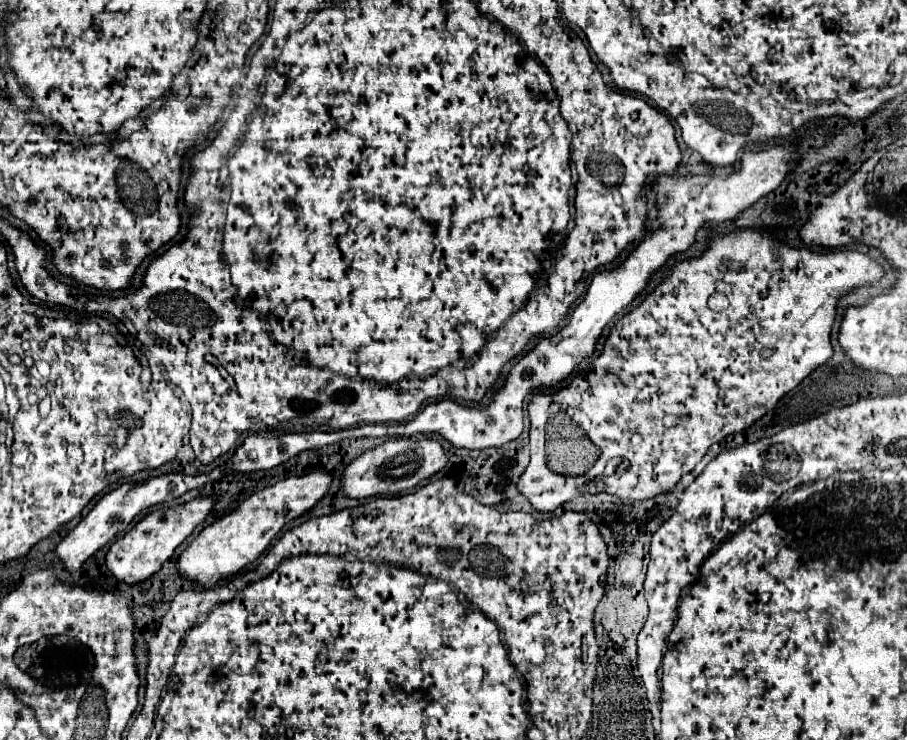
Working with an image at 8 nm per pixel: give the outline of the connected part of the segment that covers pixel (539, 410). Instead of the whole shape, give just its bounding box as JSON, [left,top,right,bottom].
[518,228,884,512]

